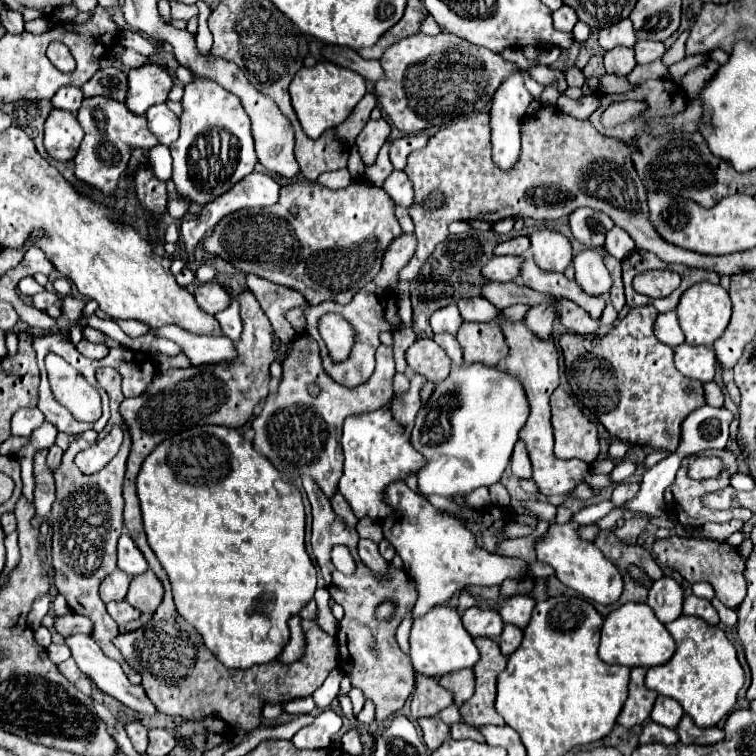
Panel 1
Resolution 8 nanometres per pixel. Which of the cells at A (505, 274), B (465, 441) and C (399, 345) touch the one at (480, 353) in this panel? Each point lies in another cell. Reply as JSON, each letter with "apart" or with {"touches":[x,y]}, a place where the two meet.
{"A":"apart","B":{"touches":[483,362]},"C":"apart"}

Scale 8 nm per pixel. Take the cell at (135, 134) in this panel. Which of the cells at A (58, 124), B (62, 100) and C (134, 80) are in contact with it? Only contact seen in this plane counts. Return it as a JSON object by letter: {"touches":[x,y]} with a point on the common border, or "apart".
{"A":{"touches":[83,135]},"B":{"touches":[80,105]},"C":{"touches":[131,111]}}

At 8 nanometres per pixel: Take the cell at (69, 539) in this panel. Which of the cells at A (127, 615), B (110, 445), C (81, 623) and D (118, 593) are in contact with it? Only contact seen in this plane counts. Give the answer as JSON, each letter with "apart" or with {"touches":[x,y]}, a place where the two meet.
{"A":{"touches":[110,615]},"B":{"touches":[99,469]},"C":{"touches":[86,617]},"D":{"touches":[100,584]}}

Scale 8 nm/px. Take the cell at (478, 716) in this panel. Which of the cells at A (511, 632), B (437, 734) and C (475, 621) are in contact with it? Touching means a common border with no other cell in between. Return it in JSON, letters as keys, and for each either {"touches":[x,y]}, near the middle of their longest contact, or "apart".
{"A":{"touches":[500,650]},"B":"apart","C":{"touches":[486,637]}}

